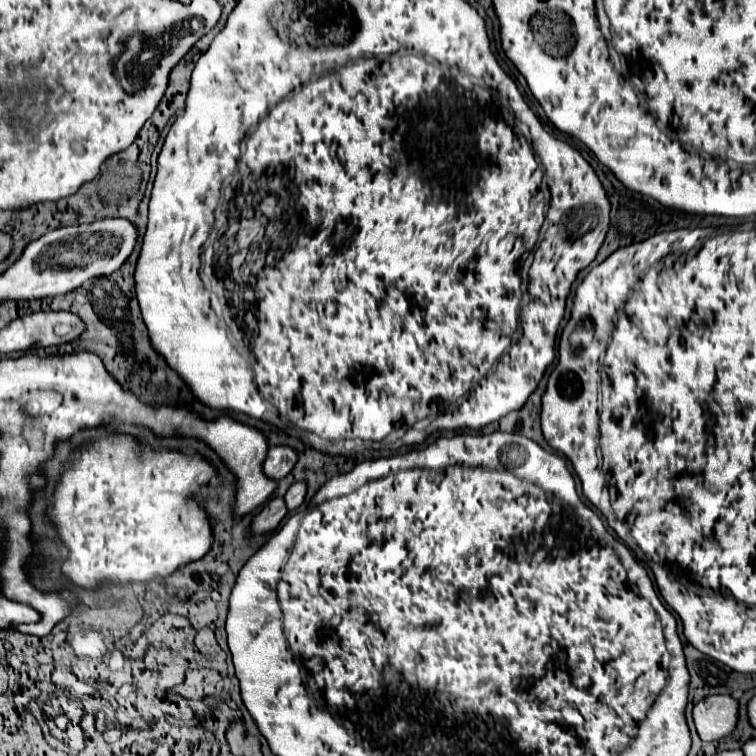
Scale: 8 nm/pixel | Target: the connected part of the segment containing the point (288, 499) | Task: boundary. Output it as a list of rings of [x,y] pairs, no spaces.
[[[299,481],[299,483],[295,483],[295,485],[291,485],[289,487],[289,491],[285,493],[285,505],[287,505],[287,509],[289,511],[295,511],[301,503],[303,503],[303,499],[305,499],[305,491],[307,491],[307,487],[305,487],[305,483],[303,481]]]

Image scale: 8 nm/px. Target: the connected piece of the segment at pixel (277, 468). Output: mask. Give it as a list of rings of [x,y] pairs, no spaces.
[[[273,447],[269,449],[265,461],[263,461],[263,473],[273,479],[273,481],[279,481],[283,479],[295,465],[297,453],[291,449],[291,447]]]

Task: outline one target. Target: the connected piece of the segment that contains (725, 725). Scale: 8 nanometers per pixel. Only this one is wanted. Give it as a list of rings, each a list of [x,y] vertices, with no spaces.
[[[709,695],[693,707],[693,723],[703,743],[719,741],[737,725],[737,701],[729,695]]]

